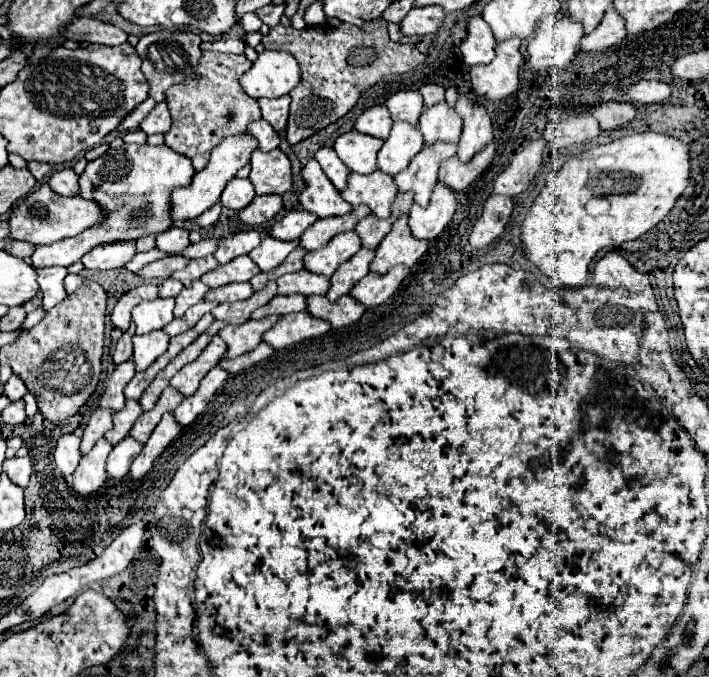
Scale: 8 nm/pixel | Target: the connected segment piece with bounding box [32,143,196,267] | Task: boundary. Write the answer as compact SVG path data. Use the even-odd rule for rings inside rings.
M120 145L110 147L102 157L90 161L80 175L80 197L94 201L102 213L104 221L98 227L82 231L78 237L62 239L50 245L38 245L32 253L34 267L68 267L82 259L84 253L104 243L118 241L138 241L148 233L162 233L172 227L170 217L170 197L176 187L186 187L192 183L194 167L188 157L172 151L166 145Z

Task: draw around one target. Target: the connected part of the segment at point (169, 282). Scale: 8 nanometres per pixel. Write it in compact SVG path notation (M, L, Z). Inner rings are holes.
M166 279L162 285L160 285L160 297L176 297L180 291L182 291L182 283L176 281L176 279Z

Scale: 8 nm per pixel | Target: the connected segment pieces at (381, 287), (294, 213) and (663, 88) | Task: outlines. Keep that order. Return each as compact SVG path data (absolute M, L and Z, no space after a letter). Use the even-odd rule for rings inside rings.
M396 265L384 275L370 271L352 287L350 293L354 299L360 299L364 307L378 307L380 303L384 303L388 297L394 295L394 291L400 287L402 279L408 273L410 269L406 265Z
M296 207L296 209L288 211L280 221L274 223L270 235L280 241L296 241L296 239L300 239L304 229L310 227L316 219L318 217L314 217L314 213Z
M638 81L628 89L628 97L640 105L660 103L670 97L670 87L662 81Z

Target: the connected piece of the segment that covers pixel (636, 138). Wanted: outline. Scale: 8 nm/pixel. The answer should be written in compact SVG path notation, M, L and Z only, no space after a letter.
M644 131L570 157L558 171L550 173L546 187L540 191L522 221L520 239L524 243L526 259L544 271L550 279L558 279L566 287L584 285L588 279L588 265L600 249L620 247L626 241L638 239L640 235L654 229L666 217L666 213L670 213L676 199L688 185L688 151L690 147L680 139L668 137L664 133Z

